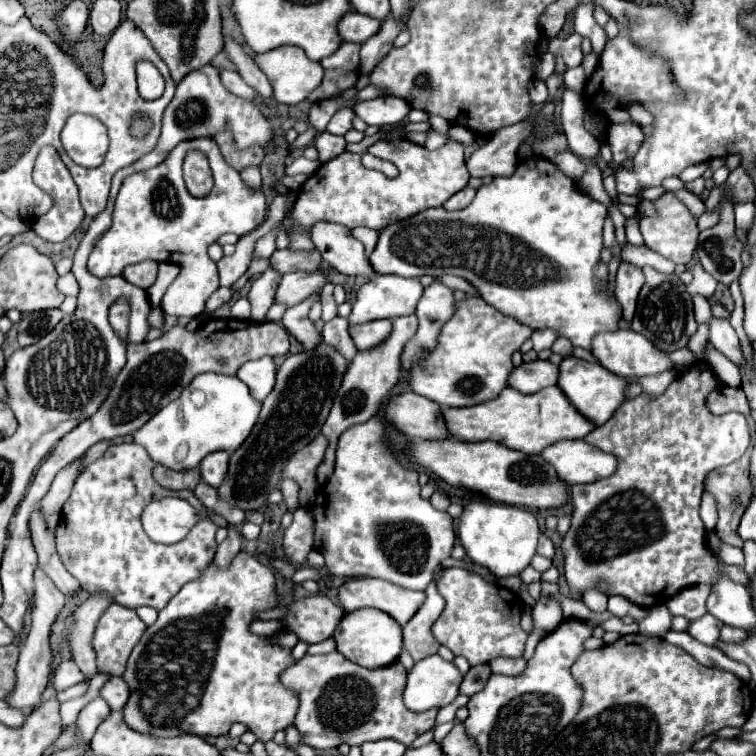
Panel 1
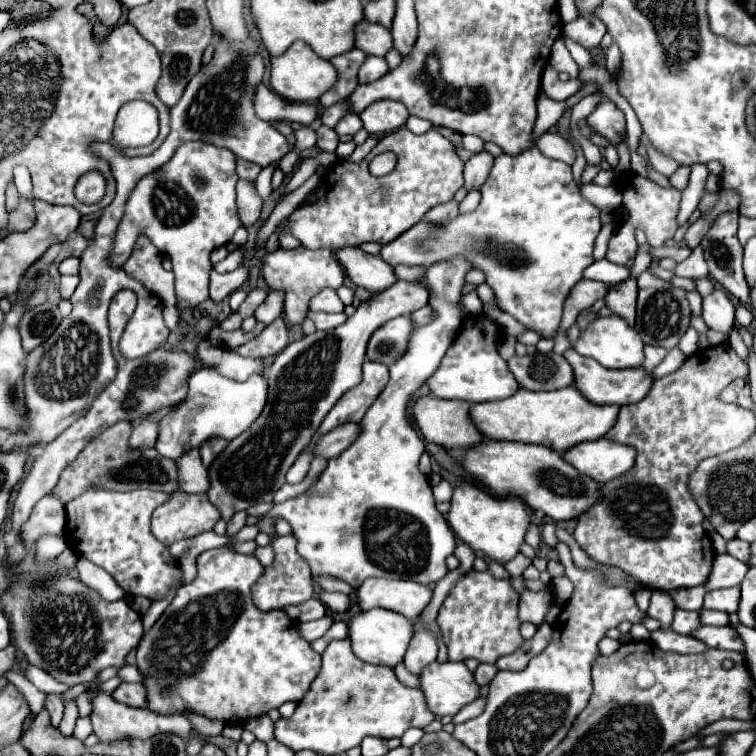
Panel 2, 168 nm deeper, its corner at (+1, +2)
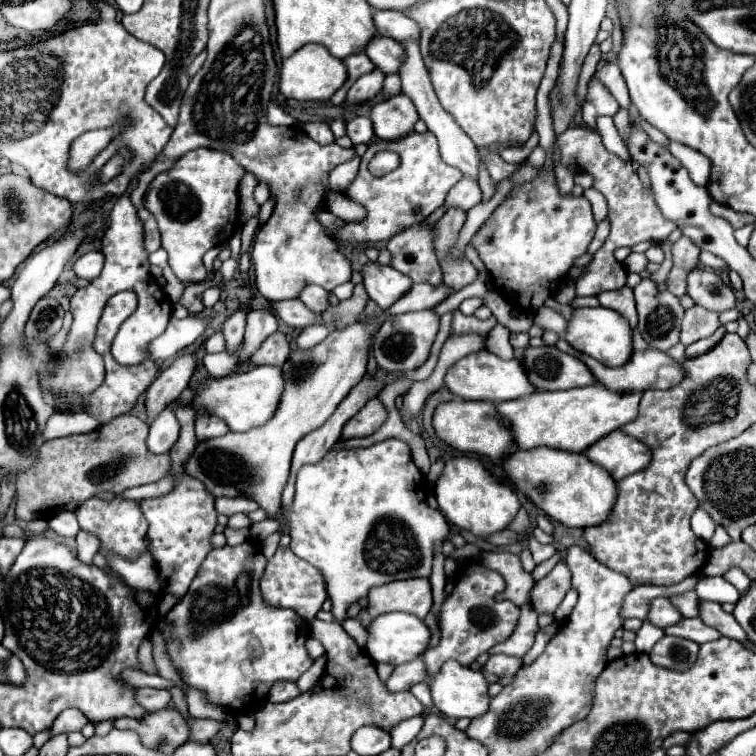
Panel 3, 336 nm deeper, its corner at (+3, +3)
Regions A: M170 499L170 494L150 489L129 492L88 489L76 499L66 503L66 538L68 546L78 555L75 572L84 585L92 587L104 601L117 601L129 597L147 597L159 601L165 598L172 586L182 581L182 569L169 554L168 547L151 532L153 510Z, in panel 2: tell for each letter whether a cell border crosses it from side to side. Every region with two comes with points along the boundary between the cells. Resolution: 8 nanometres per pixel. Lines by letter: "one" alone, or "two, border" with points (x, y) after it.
A: two, border (78, 556), (83, 555), (100, 566), (127, 595)

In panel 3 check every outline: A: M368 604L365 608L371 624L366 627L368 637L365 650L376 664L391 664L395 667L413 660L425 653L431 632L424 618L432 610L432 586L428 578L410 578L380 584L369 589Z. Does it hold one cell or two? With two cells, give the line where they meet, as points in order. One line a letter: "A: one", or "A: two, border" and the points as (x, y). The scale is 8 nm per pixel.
A: two, border (370, 619), (381, 613), (399, 610), (416, 615), (423, 620)

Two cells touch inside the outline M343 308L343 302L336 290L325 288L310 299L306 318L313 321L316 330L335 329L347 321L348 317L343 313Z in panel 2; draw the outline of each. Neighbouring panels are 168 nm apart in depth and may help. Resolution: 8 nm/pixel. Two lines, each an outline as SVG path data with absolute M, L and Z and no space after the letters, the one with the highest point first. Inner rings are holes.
M331 288L322 289L309 301L310 311L336 314L343 312L343 308L343 302L339 299L336 290Z
M310 311L306 313L306 318L309 318L310 321L313 321L315 324L316 330L331 330L335 329L338 325L343 325L347 321L347 315L343 312L331 314L324 313L320 311Z

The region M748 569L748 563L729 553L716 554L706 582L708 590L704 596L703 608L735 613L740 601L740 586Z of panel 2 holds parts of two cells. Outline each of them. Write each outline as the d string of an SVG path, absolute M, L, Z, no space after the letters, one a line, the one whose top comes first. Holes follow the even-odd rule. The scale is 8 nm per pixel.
M729 553L716 554L706 589L714 591L728 587L741 586L741 583L750 569L748 563L729 555Z
M740 586L723 589L707 590L704 596L703 608L724 611L732 614L738 609L740 601Z

